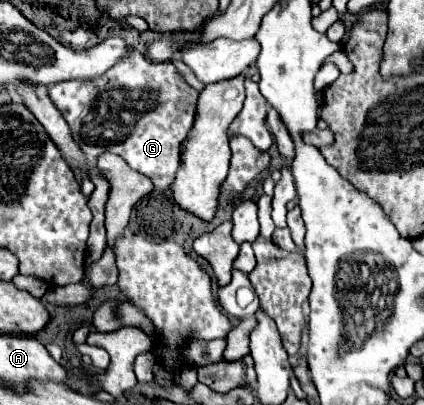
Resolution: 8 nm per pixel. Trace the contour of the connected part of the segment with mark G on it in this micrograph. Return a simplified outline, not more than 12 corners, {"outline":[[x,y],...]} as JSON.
{"outline":[[128,57],[56,83],[88,159],[110,151],[172,185],[198,91]]}

